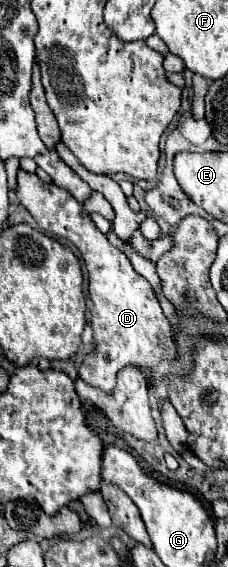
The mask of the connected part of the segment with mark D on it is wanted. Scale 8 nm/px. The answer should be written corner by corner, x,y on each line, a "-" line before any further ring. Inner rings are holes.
18,171
16,195
20,203
32,213
42,231
64,237
78,247
88,269
88,295
92,301
90,325
94,331
94,349
80,367
80,379
104,393
112,393
116,385
116,373
122,367
138,365
144,369
154,367
160,361
172,361
176,357
176,347
172,343
170,323
162,313
162,307
154,297
150,283
138,271
134,271
132,263
120,249
108,243
106,235
98,231
82,205
70,193
58,189
58,185
44,183
38,175
24,171

